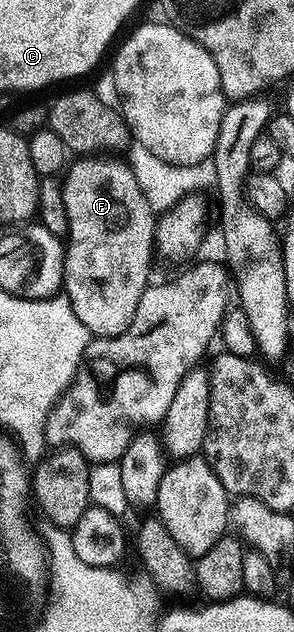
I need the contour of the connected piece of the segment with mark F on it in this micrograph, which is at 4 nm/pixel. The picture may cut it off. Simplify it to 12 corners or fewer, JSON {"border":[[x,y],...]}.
{"border":[[127,163],[62,180],[62,292],[96,338],[148,289],[157,217]]}

